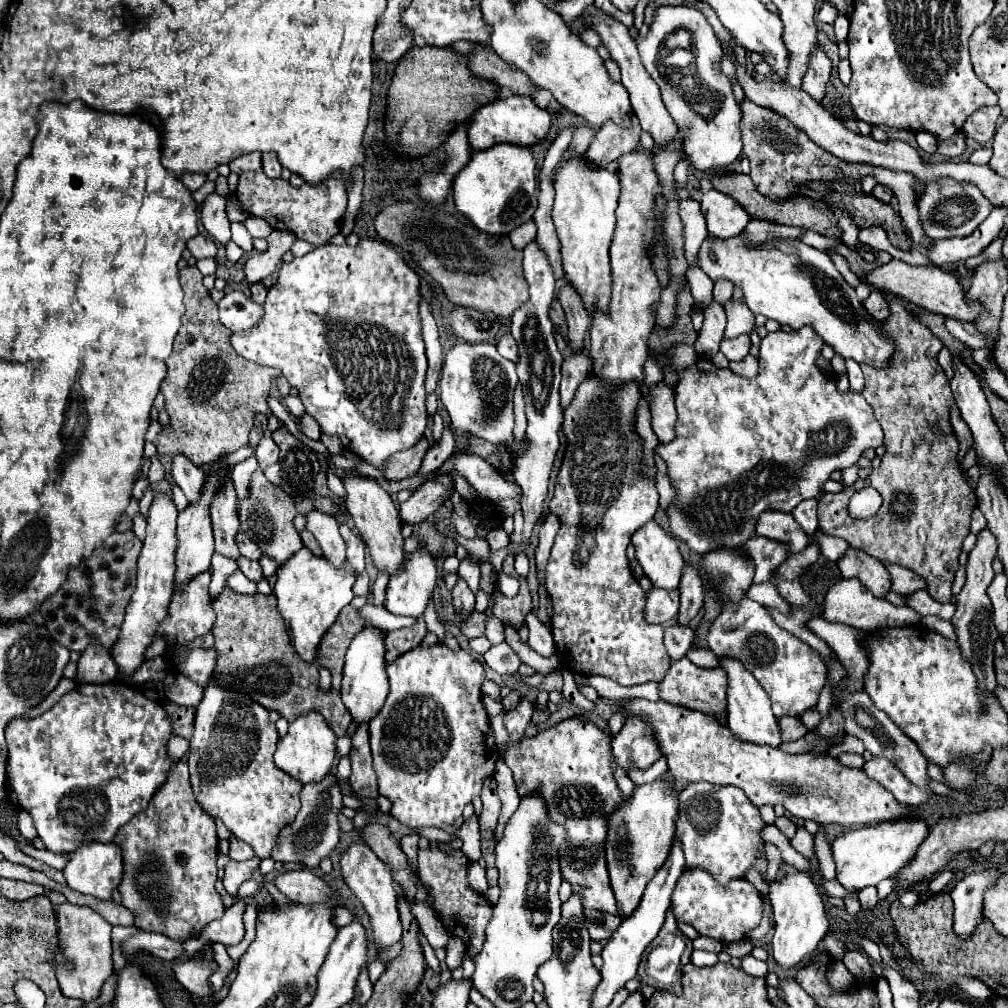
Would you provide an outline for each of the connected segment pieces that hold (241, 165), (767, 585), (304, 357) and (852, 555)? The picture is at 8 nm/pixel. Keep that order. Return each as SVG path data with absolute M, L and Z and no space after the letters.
M251 152L251 154L243 154L239 156L237 160L233 160L229 164L231 172L235 174L241 174L241 172L247 172L247 170L261 170L261 154L259 152Z
M763 582L763 584L751 584L747 588L747 598L763 604L763 606L771 606L777 608L781 612L789 610L789 604L785 598L781 598L781 594L775 590L775 586L771 582Z
M361 240L357 248L349 248L347 244L335 246L325 244L301 258L293 258L291 262L283 262L279 268L277 282L269 288L265 298L265 314L263 318L249 330L237 332L231 336L231 346L239 356L245 360L251 360L261 366L275 366L283 372L287 382L299 390L299 398L305 406L305 412L315 418L321 432L327 436L341 438L343 446L357 454L361 460L373 464L375 468L383 470L385 460L401 450L407 450L409 446L417 444L421 440L425 426L427 426L427 408L425 408L425 372L427 372L427 358L425 358L425 344L421 340L421 318L419 318L419 276L405 264L403 256L395 252L389 244L383 244L381 240Z
M849 548L837 562L837 566L843 578L857 578L877 598L883 598L891 590L889 574L885 572L883 564L879 560L873 560L869 554L861 550Z

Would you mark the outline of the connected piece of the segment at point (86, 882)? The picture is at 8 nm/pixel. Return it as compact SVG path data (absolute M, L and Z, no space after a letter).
M85 844L79 850L69 854L69 864L63 870L65 874L65 882L69 888L81 892L81 894L89 894L97 900L111 900L113 890L119 886L121 882L121 872L123 872L123 860L121 860L121 848L115 844Z

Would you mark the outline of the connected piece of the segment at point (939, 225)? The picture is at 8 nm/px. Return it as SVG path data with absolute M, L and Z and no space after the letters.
M941 178L925 184L925 194L919 200L919 216L923 222L923 230L931 238L953 238L953 236L969 236L993 210L993 204L981 194L979 188L957 182L953 178Z

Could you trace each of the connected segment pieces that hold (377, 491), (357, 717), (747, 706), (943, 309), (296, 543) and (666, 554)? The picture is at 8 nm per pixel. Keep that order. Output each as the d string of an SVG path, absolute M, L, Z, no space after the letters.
M345 476L343 478L343 484L345 484L345 490L347 490L345 508L351 514L359 536L363 538L365 546L369 548L369 554L371 554L371 560L373 560L375 568L379 572L387 572L389 576L401 572L407 554L403 550L401 518L399 518L397 506L393 504L393 498L375 480Z
M365 628L353 638L347 650L341 700L355 724L363 724L363 722L367 724L381 710L381 704L385 704L387 694L389 694L389 682L385 672L385 634L379 628Z
M723 658L721 668L729 674L729 706L727 706L727 726L733 734L737 734L741 740L755 742L755 744L767 744L767 746L781 746L781 730L779 720L775 718L767 692L757 684L757 680L743 668L739 660Z
M891 260L891 262L871 270L863 280L873 290L893 292L893 296L901 296L903 300L909 300L909 302L913 302L913 304L929 310L929 312L935 312L941 316L951 316L951 318L957 318L963 322L973 322L977 318L977 314L981 312L979 304L969 306L965 302L965 290L959 286L957 276L953 272L943 272L937 266L923 268L923 266L905 264L901 260Z
M255 470L253 478L251 478L251 488L249 488L249 496L245 500L239 502L239 520L241 520L241 530L261 548L261 552L269 558L273 558L275 562L283 564L285 560L289 560L297 550L303 548L303 542L293 526L293 518L295 518L297 510L295 504L291 500L289 494L285 494L281 488L277 488L275 484L271 484L265 474L261 470Z
M649 520L633 534L631 542L635 546L635 558L653 588L677 590L685 564L677 540L655 520Z

